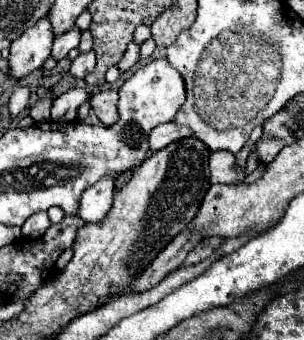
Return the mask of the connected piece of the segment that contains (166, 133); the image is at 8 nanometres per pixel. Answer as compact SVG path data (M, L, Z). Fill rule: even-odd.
M164 123L164 125L158 125L152 129L150 133L150 151L158 151L182 137L190 137L194 135L188 127L178 127L174 123Z

